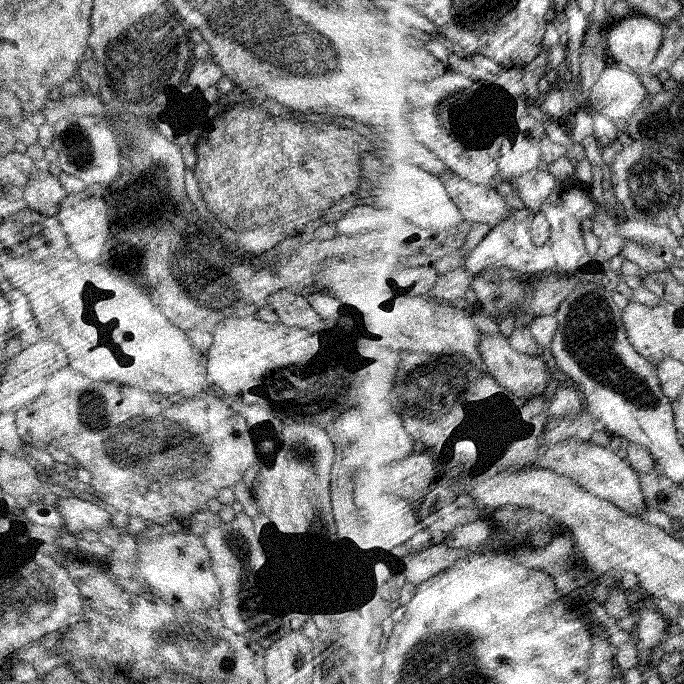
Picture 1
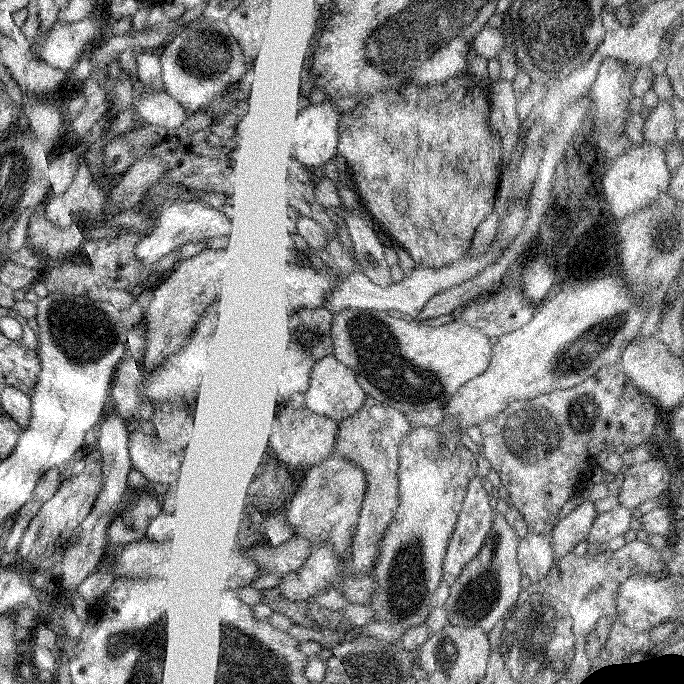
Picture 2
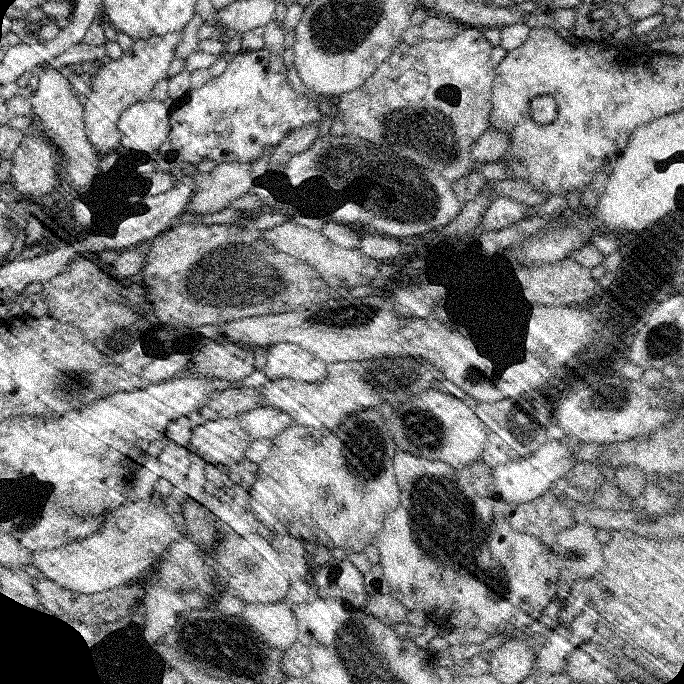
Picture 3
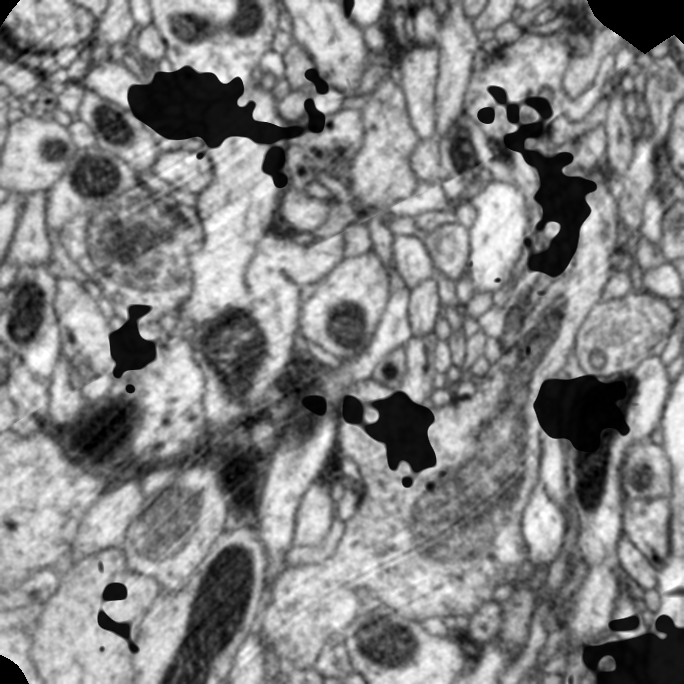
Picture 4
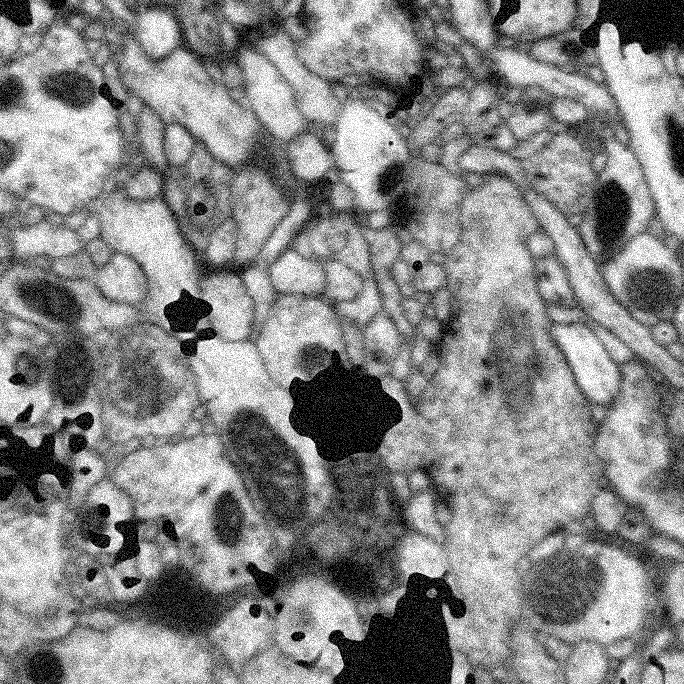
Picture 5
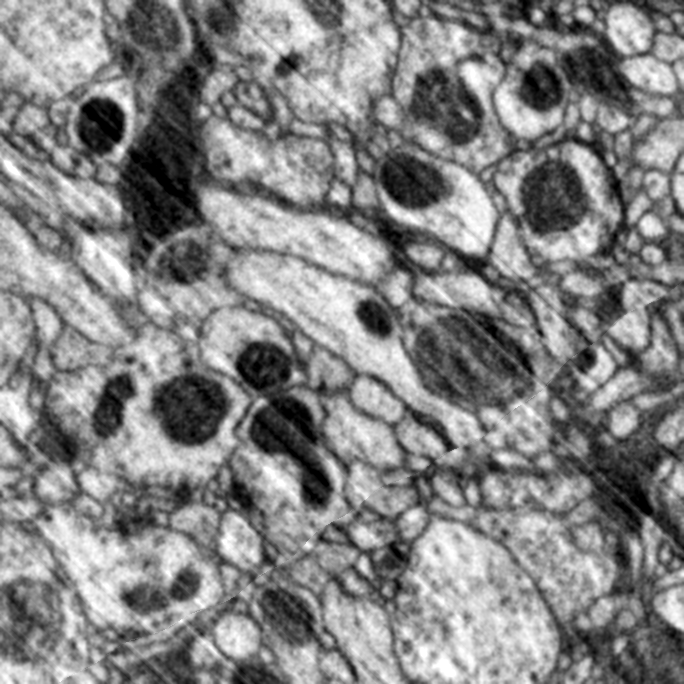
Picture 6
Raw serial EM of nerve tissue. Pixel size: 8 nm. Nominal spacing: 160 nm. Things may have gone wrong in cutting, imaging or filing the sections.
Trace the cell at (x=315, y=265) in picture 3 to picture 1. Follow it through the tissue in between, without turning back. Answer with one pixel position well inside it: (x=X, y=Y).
(x=527, y=376)

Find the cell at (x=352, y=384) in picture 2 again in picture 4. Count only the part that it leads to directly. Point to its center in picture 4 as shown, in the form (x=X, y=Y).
(x=413, y=262)

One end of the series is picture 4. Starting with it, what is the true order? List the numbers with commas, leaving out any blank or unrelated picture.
4, 5, 2, 1, 6, 3

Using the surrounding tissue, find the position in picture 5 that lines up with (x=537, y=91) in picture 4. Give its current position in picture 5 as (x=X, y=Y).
(x=363, y=27)

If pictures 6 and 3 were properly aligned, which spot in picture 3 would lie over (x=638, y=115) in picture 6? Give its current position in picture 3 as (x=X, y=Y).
(x=244, y=0)

